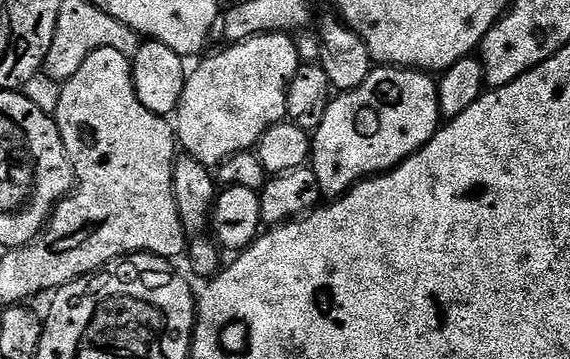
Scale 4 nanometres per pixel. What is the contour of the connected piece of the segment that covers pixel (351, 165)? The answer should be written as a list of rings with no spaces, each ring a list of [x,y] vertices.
[[[375,67],[368,78],[356,86],[356,90],[331,99],[324,113],[324,122],[320,122],[312,134],[310,160],[323,197],[340,197],[362,180],[390,172],[400,162],[419,152],[437,134],[439,127],[438,80],[431,73],[420,72],[416,68]]]

